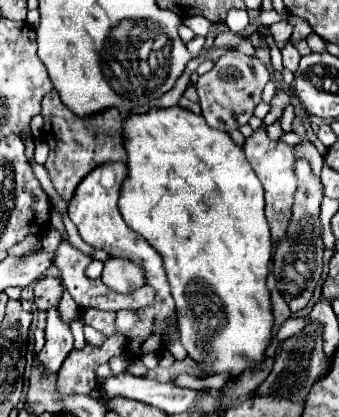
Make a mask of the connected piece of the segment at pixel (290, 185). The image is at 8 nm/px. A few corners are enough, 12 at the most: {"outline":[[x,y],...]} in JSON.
{"outline":[[255,130],[245,156],[265,188],[273,248],[297,190],[295,146]]}

